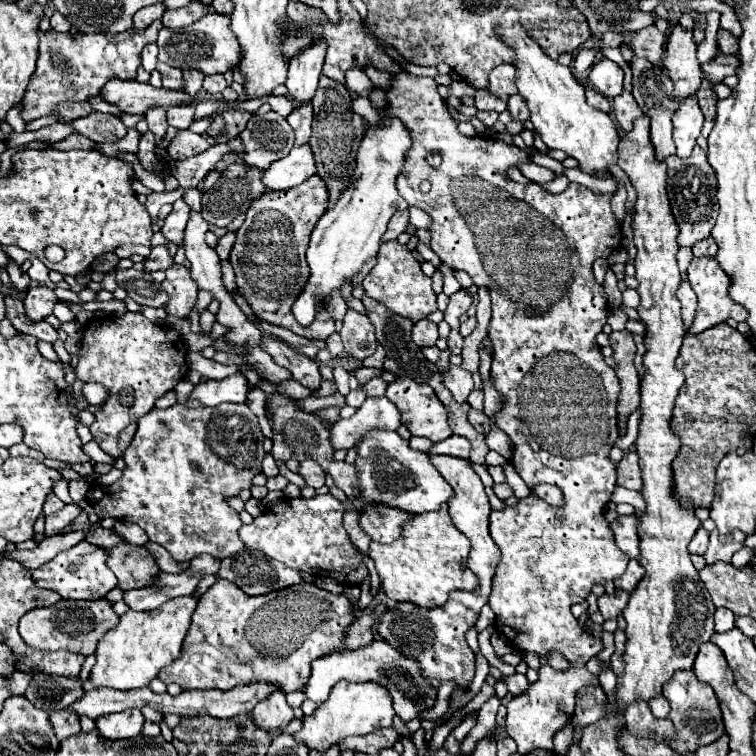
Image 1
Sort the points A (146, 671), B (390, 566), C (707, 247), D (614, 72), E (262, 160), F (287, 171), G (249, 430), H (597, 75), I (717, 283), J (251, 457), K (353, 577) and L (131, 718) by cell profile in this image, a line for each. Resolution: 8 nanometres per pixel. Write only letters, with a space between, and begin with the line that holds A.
A
B
C
D H
E
F
G J
I
K
L

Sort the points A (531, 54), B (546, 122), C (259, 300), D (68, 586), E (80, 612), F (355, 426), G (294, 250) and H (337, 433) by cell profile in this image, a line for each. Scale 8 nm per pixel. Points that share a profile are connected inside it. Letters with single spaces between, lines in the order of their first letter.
A B
C G
D
E
F H

